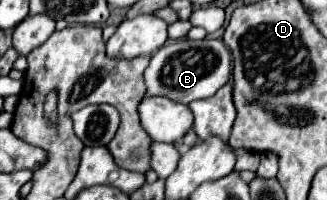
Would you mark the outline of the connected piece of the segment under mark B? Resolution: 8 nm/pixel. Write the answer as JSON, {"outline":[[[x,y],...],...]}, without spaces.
{"outline":[[[173,40],[151,56],[143,72],[147,96],[165,96],[169,100],[189,104],[199,98],[213,96],[231,76],[231,54],[221,40]]]}

